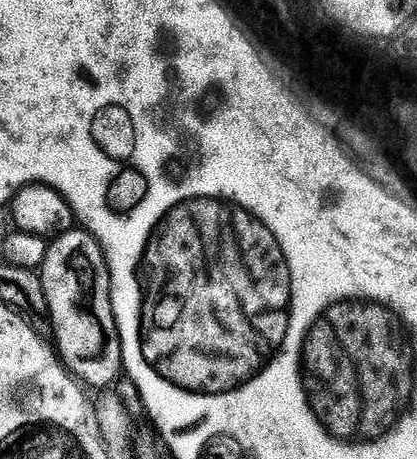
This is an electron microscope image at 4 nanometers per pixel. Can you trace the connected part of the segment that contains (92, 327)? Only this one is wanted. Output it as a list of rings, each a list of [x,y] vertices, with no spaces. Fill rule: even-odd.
[[[85,229],[58,236],[46,248],[40,274],[48,301],[48,323],[54,326],[53,342],[66,370],[87,388],[113,388],[124,371],[122,342],[112,309],[110,270],[98,240]]]

